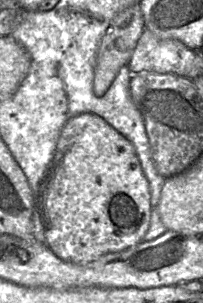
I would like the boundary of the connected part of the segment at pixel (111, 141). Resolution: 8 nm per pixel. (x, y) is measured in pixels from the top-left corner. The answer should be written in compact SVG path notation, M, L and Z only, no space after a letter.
M85 112L69 118L60 131L52 161L45 176L41 180L38 193L35 194L35 212L40 217L43 225L45 245L57 258L74 265L85 265L105 254L120 252L140 243L149 228L152 207L150 203L149 184L143 173L133 144L105 119L96 114Z

